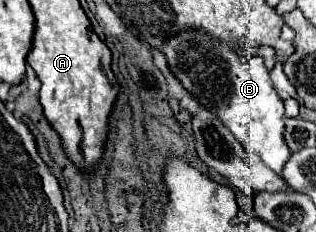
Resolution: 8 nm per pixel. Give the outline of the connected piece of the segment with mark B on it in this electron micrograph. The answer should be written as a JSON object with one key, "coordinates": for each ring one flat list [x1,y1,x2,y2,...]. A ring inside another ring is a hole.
{"coordinates":[[185,30,167,38,159,48,169,64,169,70,183,84,183,88,215,118,219,118,233,136,243,144,245,152,257,154,271,170,281,174,291,158,283,140,283,100,279,98,261,56,249,56,247,62,241,54,227,44,209,36,205,30]]}

